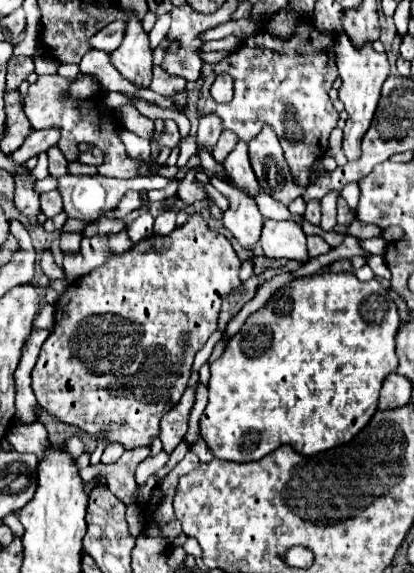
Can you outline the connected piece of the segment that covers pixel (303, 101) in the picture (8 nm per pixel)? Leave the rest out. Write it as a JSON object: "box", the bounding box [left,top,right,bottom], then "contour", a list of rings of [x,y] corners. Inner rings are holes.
{"box":[197,19,339,185],"contour":[[[311,19],[301,21],[289,39],[279,39],[279,37],[271,35],[269,31],[259,31],[259,33],[243,39],[239,49],[231,51],[231,55],[227,55],[221,63],[203,63],[201,75],[203,75],[203,85],[201,85],[199,101],[197,101],[197,115],[199,117],[217,115],[223,123],[223,129],[233,131],[245,143],[255,139],[261,133],[263,125],[273,127],[273,131],[279,137],[281,147],[283,147],[285,159],[291,167],[293,179],[297,179],[299,185],[307,185],[309,175],[311,175],[311,165],[327,153],[329,135],[337,127],[337,121],[339,121],[339,113],[327,95],[333,81],[337,79],[335,35],[329,31],[319,31]],[[221,73],[229,73],[233,77],[233,83],[235,83],[233,101],[223,103],[223,105],[215,103],[213,97],[209,95],[209,85]]]}

